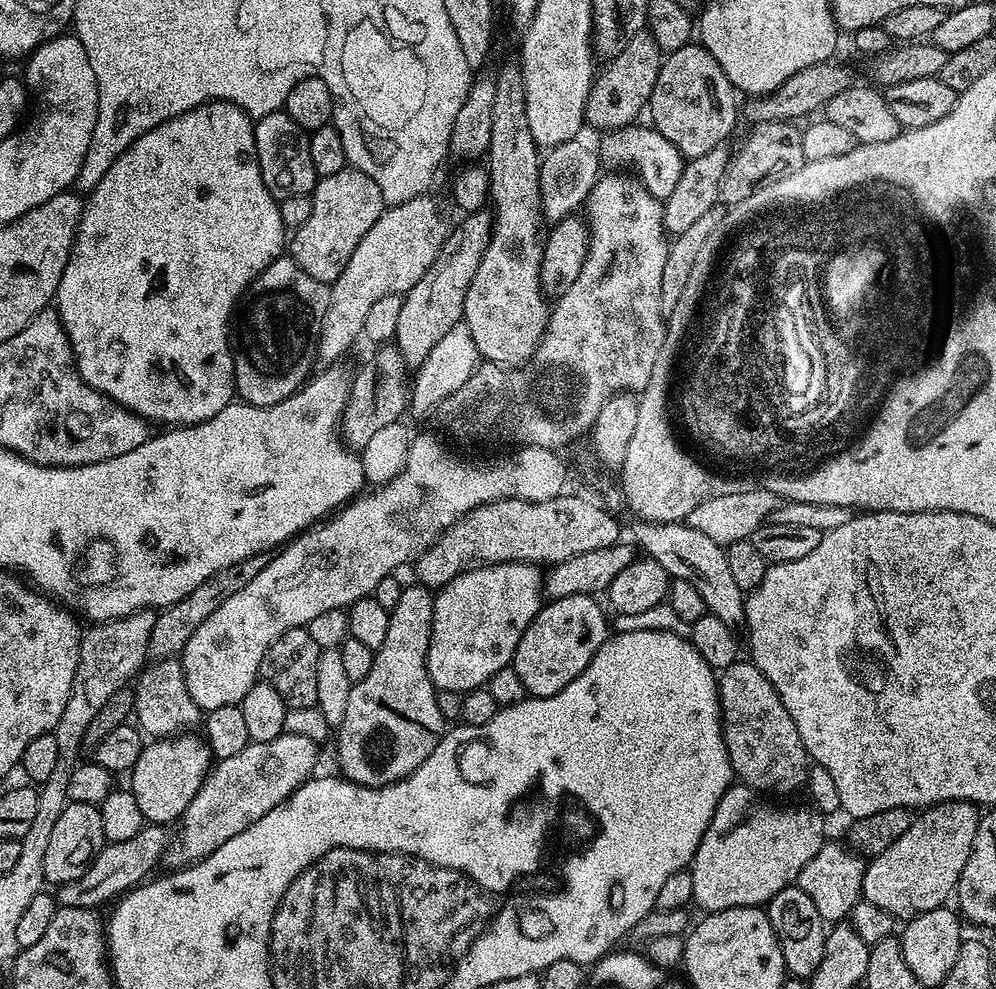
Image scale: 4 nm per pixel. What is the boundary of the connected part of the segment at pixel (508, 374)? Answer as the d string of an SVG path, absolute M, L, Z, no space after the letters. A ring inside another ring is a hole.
M604 174L599 177L595 186L590 190L587 200L582 205L582 216L588 229L588 252L578 278L571 283L570 288L562 293L555 301L554 307L548 314L548 325L540 339L540 345L534 350L534 354L528 359L527 364L521 364L518 368L506 368L498 364L481 363L470 378L462 385L462 390L454 390L450 398L446 398L440 404L438 417L440 424L448 432L453 432L460 440L505 440L508 446L527 446L530 448L563 449L563 444L576 440L580 435L587 433L592 427L594 418L598 418L598 410L611 396L618 392L631 392L639 394L650 377L653 369L654 358L657 357L658 346L663 340L664 320L660 306L660 286L662 280L662 266L666 264L669 237L664 231L664 211L661 201L655 198L643 188L637 179L628 174Z

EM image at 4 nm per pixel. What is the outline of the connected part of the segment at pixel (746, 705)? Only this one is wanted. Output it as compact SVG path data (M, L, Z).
M737 659L719 673L718 693L724 745L735 779L760 794L803 789L810 757L802 746L802 738L798 738L798 726L794 726L794 718L790 718L790 710L782 706L782 698L778 698L766 674L747 659Z

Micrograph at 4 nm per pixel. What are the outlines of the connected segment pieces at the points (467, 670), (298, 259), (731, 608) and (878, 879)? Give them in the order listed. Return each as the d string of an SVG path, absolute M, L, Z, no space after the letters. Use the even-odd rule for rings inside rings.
M485 564L483 568L471 568L461 576L455 576L449 584L435 593L434 618L428 647L428 673L438 690L472 692L487 685L498 670L509 667L516 653L522 634L534 622L542 607L544 572L534 564Z
M351 166L338 170L338 174L319 177L310 195L310 218L291 233L290 255L302 270L306 270L306 274L310 274L310 278L318 278L318 282L331 285L338 274L346 270L350 254L354 254L358 242L366 238L366 230L378 222L386 205L374 178Z
M637 519L632 523L636 524L629 528L627 525L626 536L633 548L647 559L658 562L658 566L662 566L672 580L681 580L694 586L694 590L698 590L698 598L702 598L707 615L722 618L722 622L726 622L726 626L733 630L744 628L746 596L730 574L726 551L721 544L714 542L714 538L706 538L706 534L694 530L686 522L655 524L652 520Z
M947 800L923 809L913 819L910 830L906 830L906 834L898 838L898 842L892 843L888 849L882 850L882 854L867 861L864 870L863 899L878 906L878 910L886 910L894 918L921 916L935 908L945 907L953 899L956 883L962 874L962 866L966 866L966 858L970 858L980 817L977 805L971 804L968 800Z

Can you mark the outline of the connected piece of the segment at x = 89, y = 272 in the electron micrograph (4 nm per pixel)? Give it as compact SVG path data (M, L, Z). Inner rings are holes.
M211 100L209 104L198 106L186 114L178 114L178 118L170 118L154 126L154 130L142 134L116 159L114 166L110 166L110 170L102 174L98 186L94 186L84 200L84 212L76 228L69 261L62 271L54 299L54 307L60 313L60 325L64 327L64 333L72 344L76 371L91 388L108 396L115 404L129 408L153 425L187 426L214 418L220 408L234 400L230 347L230 321L234 309L252 279L262 274L262 270L266 270L270 262L279 260L285 248L286 229L280 205L266 190L266 182L262 182L262 170L258 166L254 120L241 105L234 104L231 100Z

